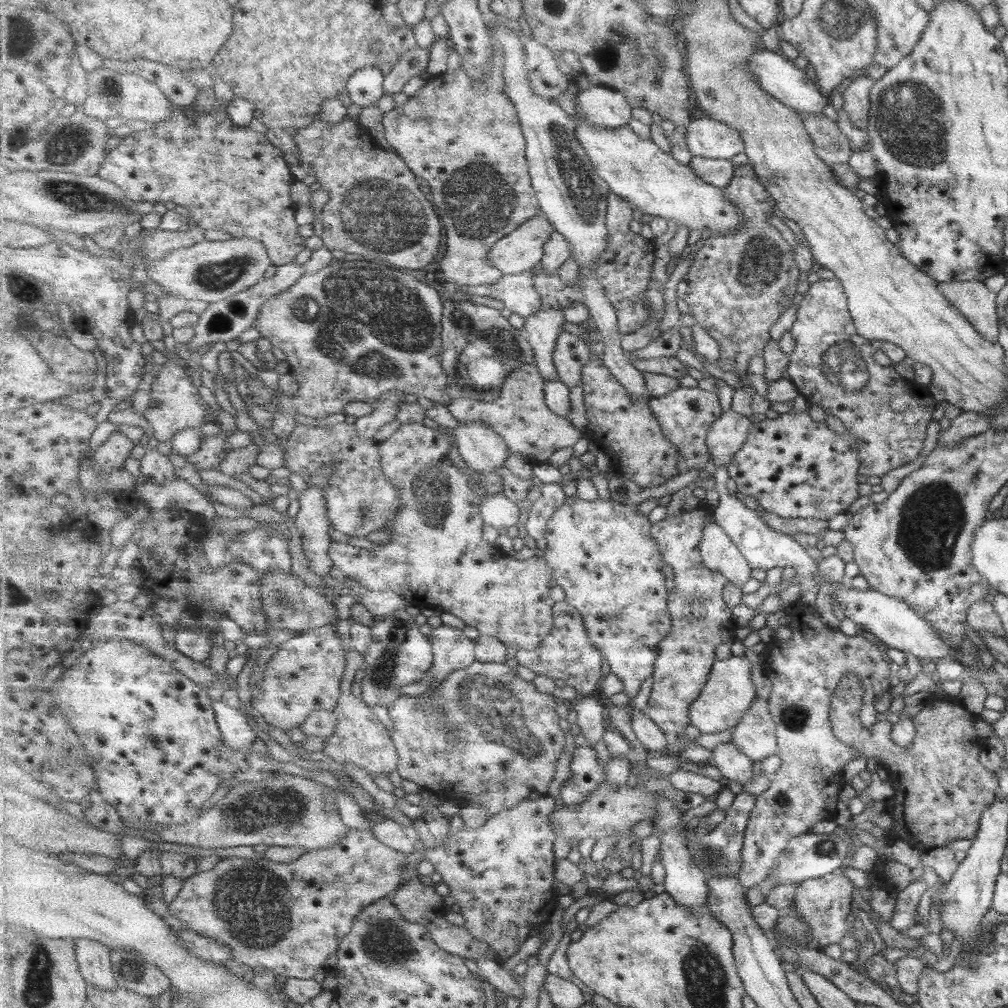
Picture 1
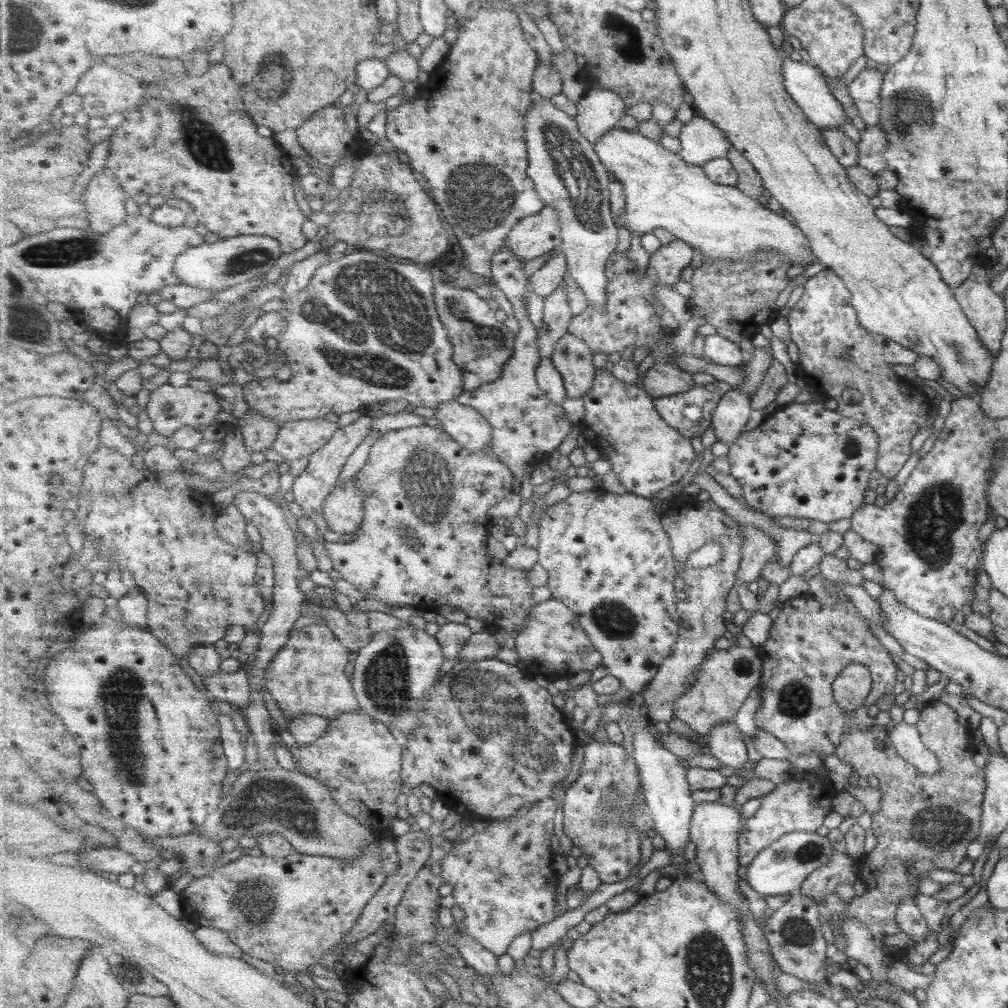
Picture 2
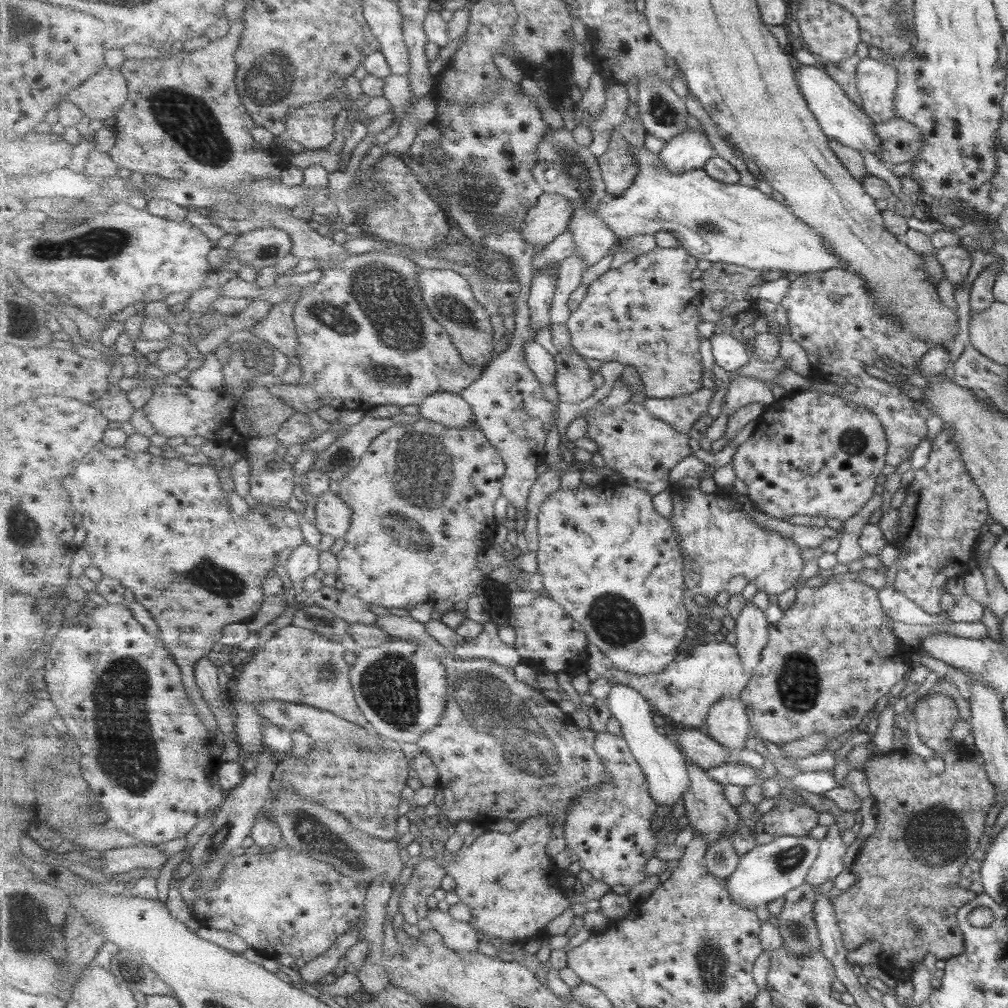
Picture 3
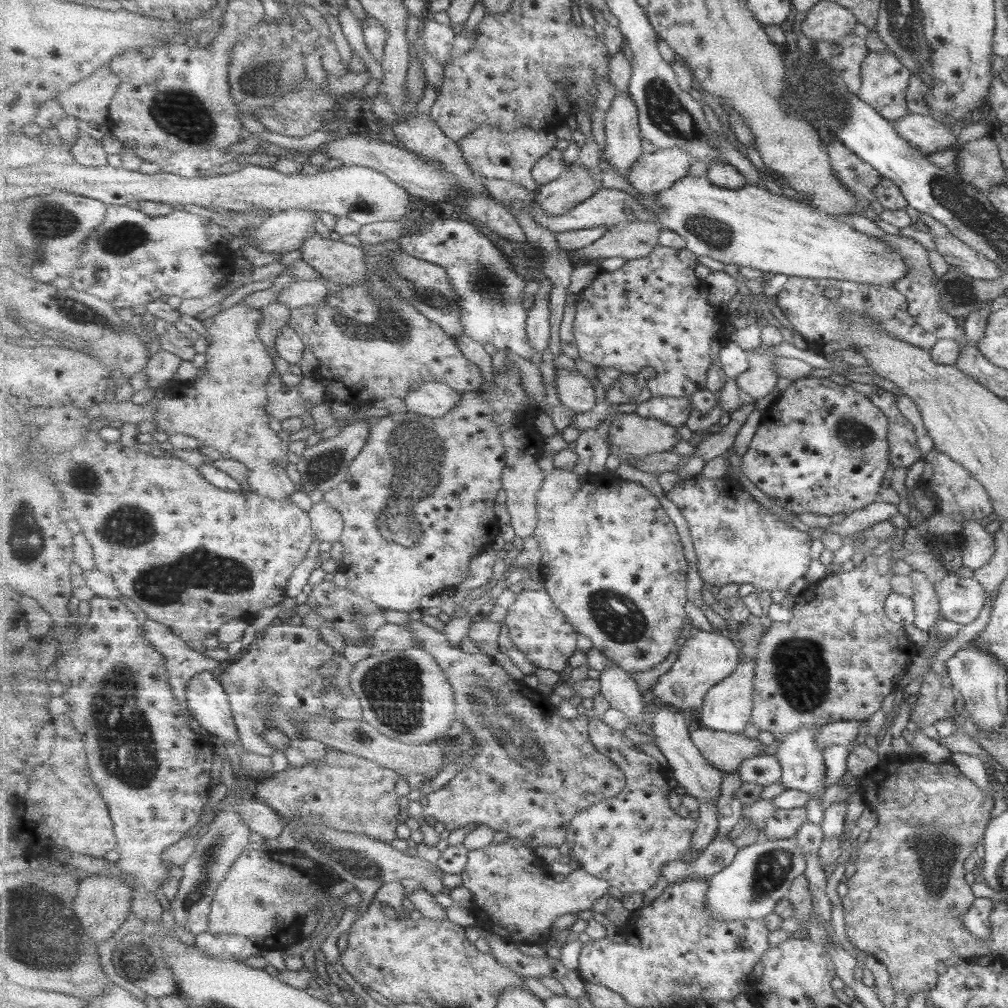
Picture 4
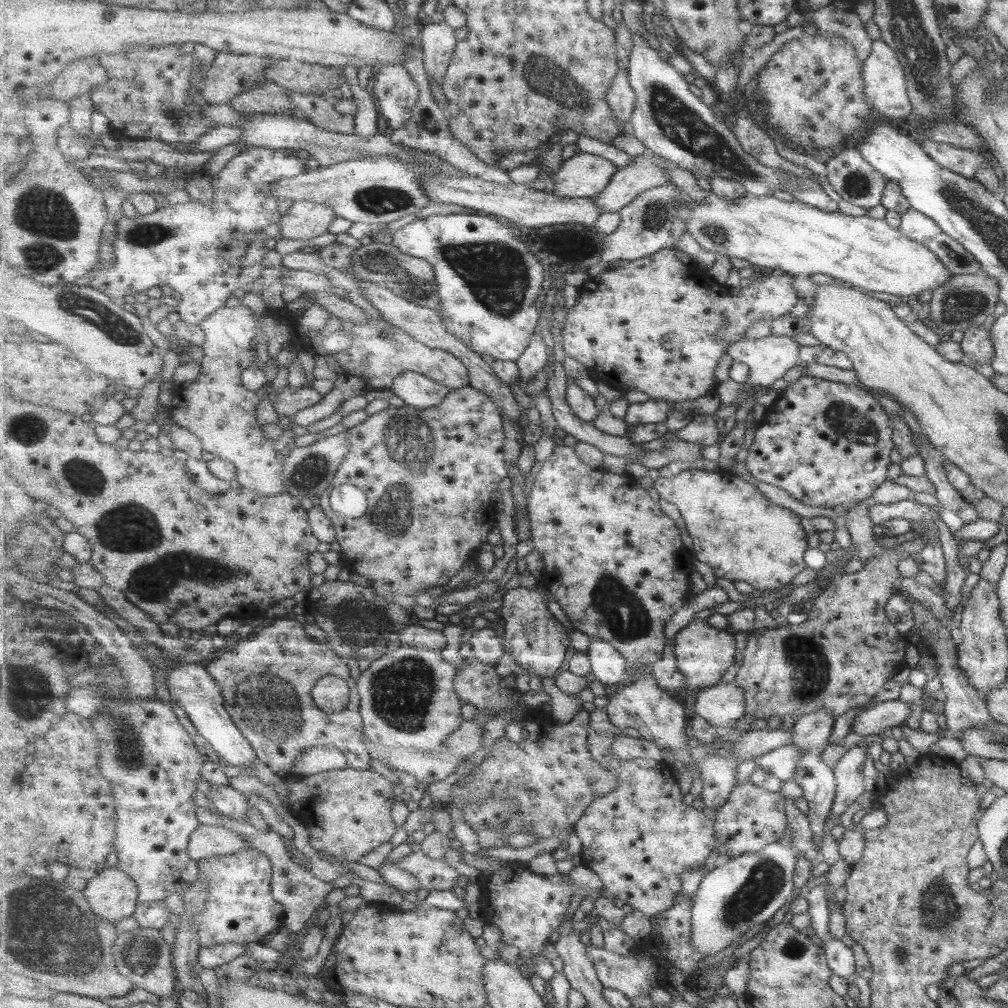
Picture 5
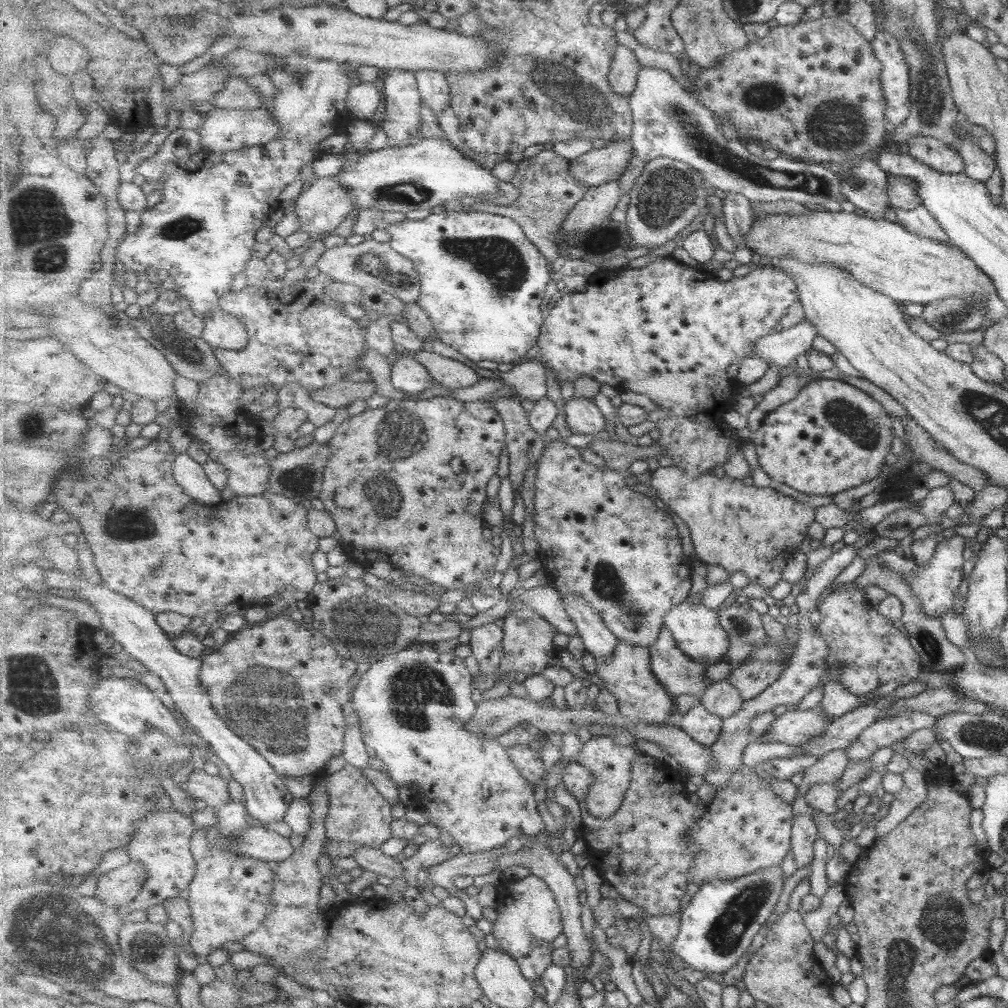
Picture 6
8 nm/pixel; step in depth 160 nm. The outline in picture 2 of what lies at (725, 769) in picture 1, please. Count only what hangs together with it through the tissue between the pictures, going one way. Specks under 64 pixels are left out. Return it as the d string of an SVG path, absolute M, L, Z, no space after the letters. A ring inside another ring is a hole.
M734 721L717 725L705 741L709 745L710 755L725 767L728 766L737 771L743 769L743 764L749 761L747 744Z

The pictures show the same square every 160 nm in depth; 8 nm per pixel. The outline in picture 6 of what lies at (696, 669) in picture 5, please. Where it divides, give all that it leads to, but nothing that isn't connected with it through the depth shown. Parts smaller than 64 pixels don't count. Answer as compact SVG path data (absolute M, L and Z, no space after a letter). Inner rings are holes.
M687 600L678 604L668 615L665 615L664 619L664 626L671 630L678 647L693 660L706 663L706 666L723 660L730 649L730 638L720 623L719 610L717 609L707 608L700 602Z

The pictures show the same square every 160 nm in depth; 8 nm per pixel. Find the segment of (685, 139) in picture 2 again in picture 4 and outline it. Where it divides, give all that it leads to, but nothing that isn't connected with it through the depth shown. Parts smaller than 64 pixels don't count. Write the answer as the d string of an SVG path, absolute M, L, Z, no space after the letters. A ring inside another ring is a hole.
M681 147L643 153L631 167L627 180L639 193L660 193L689 175L692 160L692 154Z

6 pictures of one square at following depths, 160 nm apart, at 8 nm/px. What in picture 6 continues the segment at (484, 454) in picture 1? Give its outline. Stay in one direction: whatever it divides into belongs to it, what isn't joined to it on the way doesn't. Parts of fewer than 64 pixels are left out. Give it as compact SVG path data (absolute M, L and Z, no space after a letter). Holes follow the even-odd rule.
M402 352L395 364L392 365L392 383L394 388L401 393L410 395L411 398L420 398L424 390L432 388L434 378L414 354Z

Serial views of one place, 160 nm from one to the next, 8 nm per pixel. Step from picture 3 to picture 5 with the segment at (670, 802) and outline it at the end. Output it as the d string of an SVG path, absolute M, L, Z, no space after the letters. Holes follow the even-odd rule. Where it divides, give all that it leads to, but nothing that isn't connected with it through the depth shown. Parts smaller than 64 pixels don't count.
M592 638L588 650L592 664L592 672L599 682L605 686L619 686L625 683L629 661L615 648L602 638Z

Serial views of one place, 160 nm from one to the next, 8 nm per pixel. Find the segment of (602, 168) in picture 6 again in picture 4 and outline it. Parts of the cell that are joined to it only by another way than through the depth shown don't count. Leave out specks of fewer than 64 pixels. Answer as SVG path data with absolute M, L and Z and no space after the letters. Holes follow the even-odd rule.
M579 162L571 163L572 168L566 174L560 175L557 180L540 185L536 202L546 212L561 216L572 208L591 198L597 190L593 176L589 170Z

